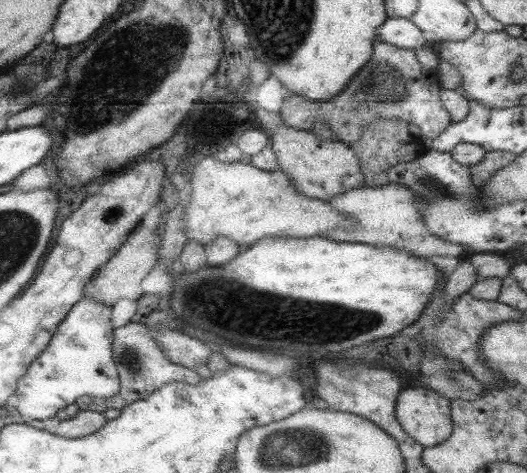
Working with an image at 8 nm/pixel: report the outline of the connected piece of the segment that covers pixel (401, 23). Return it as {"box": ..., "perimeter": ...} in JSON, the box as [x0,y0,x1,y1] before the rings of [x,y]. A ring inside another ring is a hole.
{"box":[378,17,428,49],"perimeter":[[[388,17],[378,28],[378,39],[398,48],[418,49],[426,46],[428,35],[408,18]]]}

